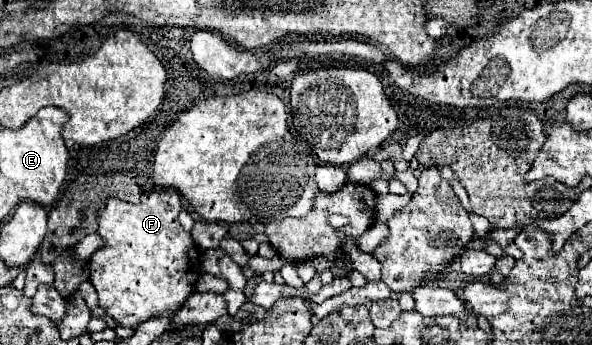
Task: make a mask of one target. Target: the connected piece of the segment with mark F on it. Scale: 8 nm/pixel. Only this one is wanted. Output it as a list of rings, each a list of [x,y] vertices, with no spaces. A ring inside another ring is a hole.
[[[173,188],[153,190],[141,196],[139,204],[123,202],[119,198],[107,198],[105,208],[97,212],[97,234],[101,236],[103,246],[89,258],[89,280],[99,292],[99,306],[121,326],[139,326],[153,316],[175,312],[179,304],[193,294],[195,282],[199,278],[199,250],[191,234],[181,228],[179,212],[181,196]]]

